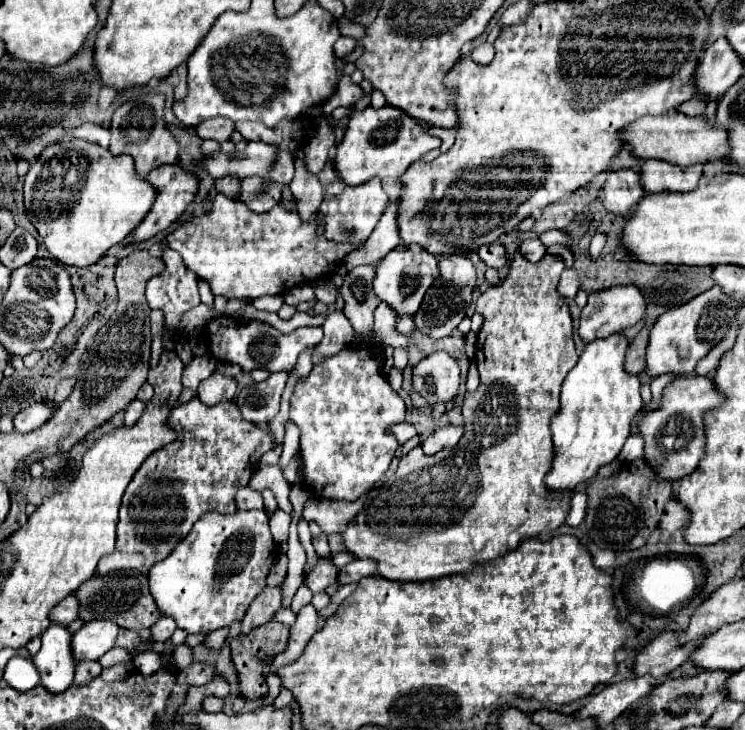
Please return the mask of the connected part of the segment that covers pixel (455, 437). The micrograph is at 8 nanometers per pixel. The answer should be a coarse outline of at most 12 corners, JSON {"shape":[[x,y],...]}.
{"shape":[[445,426],[427,436],[421,444],[425,454],[437,454],[455,446],[463,426]]}

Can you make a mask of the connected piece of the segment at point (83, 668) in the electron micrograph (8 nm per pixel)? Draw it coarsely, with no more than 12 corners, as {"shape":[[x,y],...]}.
{"shape":[[79,662],[73,684],[97,678],[99,662]]}

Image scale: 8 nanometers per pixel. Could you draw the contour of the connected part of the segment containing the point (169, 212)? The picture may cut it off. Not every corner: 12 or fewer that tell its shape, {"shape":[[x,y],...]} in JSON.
{"shape":[[177,164],[145,176],[157,192],[133,230],[145,242],[167,230],[193,202],[197,178]]}

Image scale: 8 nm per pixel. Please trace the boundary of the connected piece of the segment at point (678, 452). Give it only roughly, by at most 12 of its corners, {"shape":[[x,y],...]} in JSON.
{"shape":[[677,378],[637,422],[657,480],[681,480],[705,452],[711,378]]}

